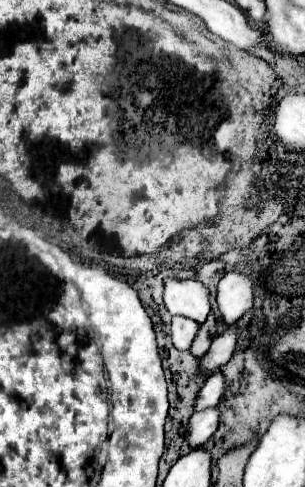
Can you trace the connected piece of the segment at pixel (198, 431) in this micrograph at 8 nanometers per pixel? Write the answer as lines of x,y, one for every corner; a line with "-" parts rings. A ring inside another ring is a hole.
211,407
199,413
193,413
189,421
189,435
185,437
191,447
201,447
215,431
219,425
219,407

